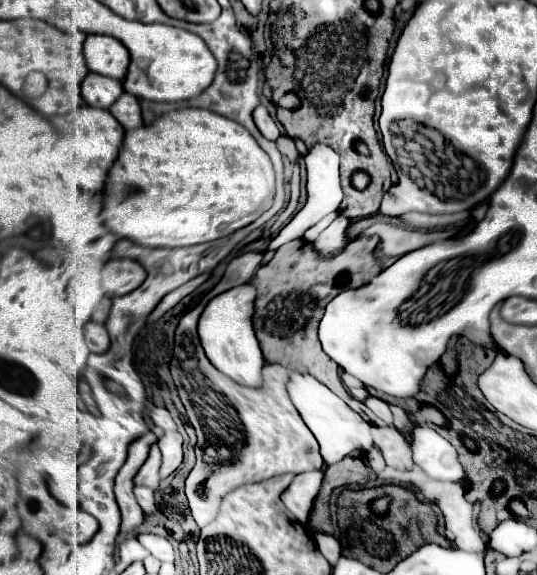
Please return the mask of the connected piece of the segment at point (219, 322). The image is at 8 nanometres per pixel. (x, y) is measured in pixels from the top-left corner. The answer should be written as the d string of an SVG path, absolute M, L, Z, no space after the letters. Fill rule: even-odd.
M252 283L234 287L218 297L214 297L206 305L206 309L200 317L198 335L200 335L202 347L206 351L206 357L220 373L230 377L238 385L262 387L262 367L266 365L266 361L264 361L258 341L256 341L254 329L252 329L254 299L256 299L256 289Z

